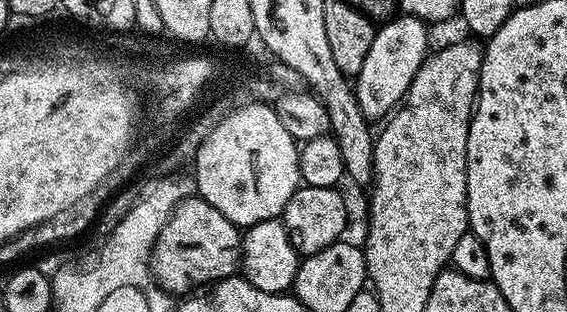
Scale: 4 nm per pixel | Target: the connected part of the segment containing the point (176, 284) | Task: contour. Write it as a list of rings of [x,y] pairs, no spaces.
[[[200,195],[188,197],[175,206],[173,216],[163,227],[163,231],[157,236],[156,244],[153,245],[151,268],[156,284],[170,295],[185,292],[188,294],[193,291],[188,289],[193,289],[196,285],[205,285],[208,281],[216,283],[234,276],[241,267],[242,236],[242,230],[238,226],[230,223],[223,215],[219,215],[219,211],[215,211],[215,207],[211,207],[211,203],[204,201]]]

